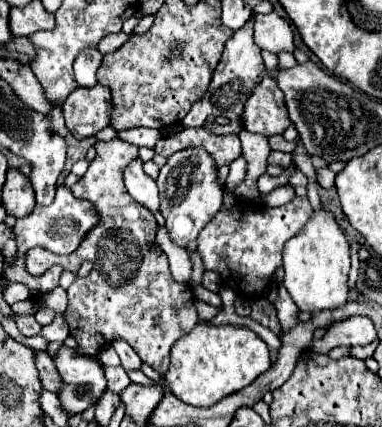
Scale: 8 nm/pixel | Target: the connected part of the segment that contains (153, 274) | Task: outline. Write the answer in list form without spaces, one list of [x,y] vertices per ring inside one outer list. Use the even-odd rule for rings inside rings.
[[[111,139],[105,143],[99,141],[95,145],[95,149],[97,149],[97,157],[91,161],[87,173],[71,187],[71,193],[77,199],[87,199],[89,203],[95,205],[97,215],[99,215],[97,227],[93,227],[85,235],[85,239],[81,241],[77,251],[71,255],[57,255],[45,249],[39,249],[39,247],[27,251],[25,253],[27,273],[43,275],[51,266],[61,265],[63,269],[77,275],[79,267],[85,261],[93,263],[93,269],[85,277],[77,275],[75,281],[71,283],[71,287],[67,289],[69,305],[65,311],[65,319],[69,323],[71,337],[79,343],[77,353],[97,355],[113,339],[123,339],[135,349],[135,353],[141,357],[143,363],[151,365],[153,369],[157,369],[163,375],[169,369],[169,351],[171,351],[173,343],[177,339],[181,339],[183,335],[187,335],[199,321],[195,305],[193,305],[193,291],[189,285],[177,283],[173,279],[173,275],[169,271],[167,255],[163,251],[151,249],[147,241],[139,243],[139,239],[155,239],[155,229],[157,229],[157,221],[155,221],[153,213],[149,213],[149,209],[145,209],[143,205],[133,201],[133,197],[129,197],[129,193],[123,185],[123,169],[125,169],[125,165],[129,165],[131,159],[137,157],[139,147],[125,143],[121,139]]]

